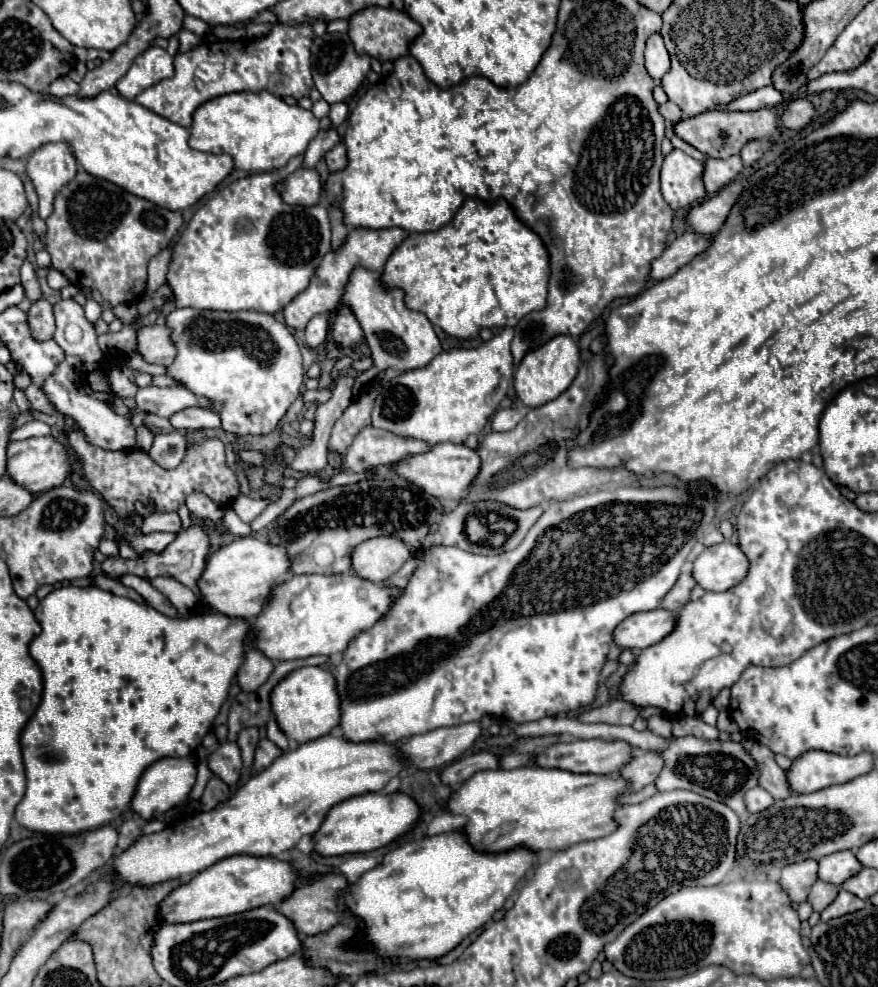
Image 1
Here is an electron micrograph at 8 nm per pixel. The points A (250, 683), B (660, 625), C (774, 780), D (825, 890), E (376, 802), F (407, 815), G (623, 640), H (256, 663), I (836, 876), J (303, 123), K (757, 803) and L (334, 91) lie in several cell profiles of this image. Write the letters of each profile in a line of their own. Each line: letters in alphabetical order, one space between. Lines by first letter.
A H
B G
C
D
E F
I
J
K
L

